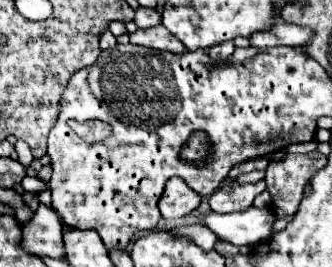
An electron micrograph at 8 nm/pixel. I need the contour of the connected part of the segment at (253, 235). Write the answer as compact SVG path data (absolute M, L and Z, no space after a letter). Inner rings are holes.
M251 206L245 212L233 214L211 212L201 220L201 224L209 226L219 236L219 240L227 240L237 246L255 246L257 242L271 240L275 218L277 214L271 208Z

